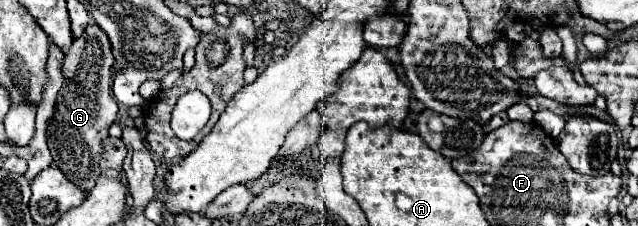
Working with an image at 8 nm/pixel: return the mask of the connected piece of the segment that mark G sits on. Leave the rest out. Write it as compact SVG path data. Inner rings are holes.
M88 25L84 35L74 39L70 51L64 57L64 77L66 79L64 79L64 85L56 99L56 113L48 121L48 147L50 147L54 161L58 163L60 171L86 193L94 187L94 183L100 175L98 159L100 159L100 151L102 151L102 139L108 135L108 127L114 123L114 119L118 115L118 101L110 89L112 87L112 65L114 65L114 57L112 57L110 41L106 37L106 33L102 29L98 29L98 25Z

